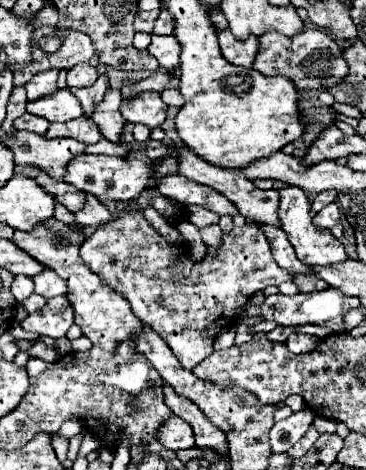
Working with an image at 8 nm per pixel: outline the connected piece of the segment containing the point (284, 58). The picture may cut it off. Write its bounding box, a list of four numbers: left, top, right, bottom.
[253,30,347,90]

